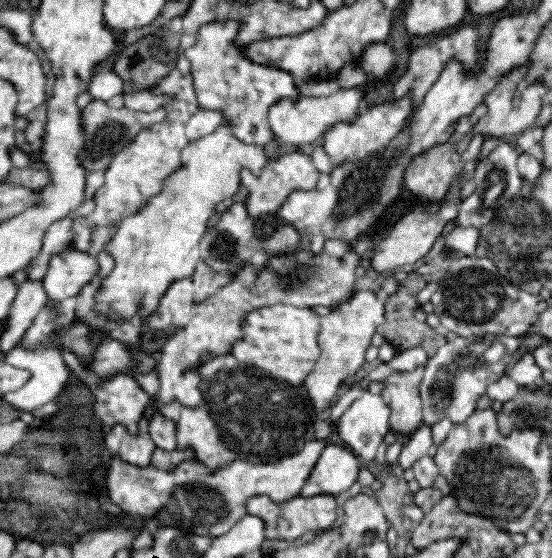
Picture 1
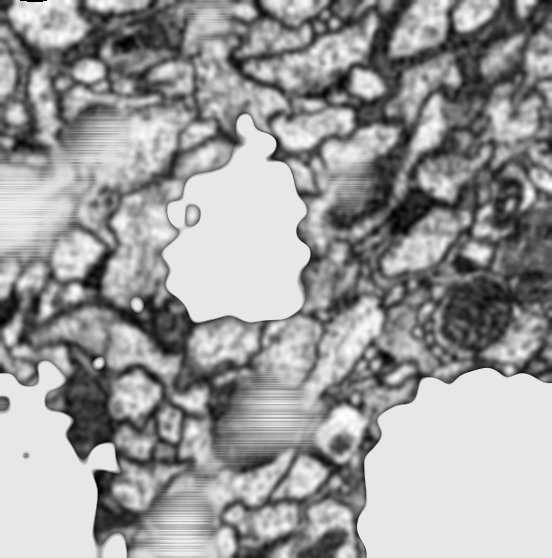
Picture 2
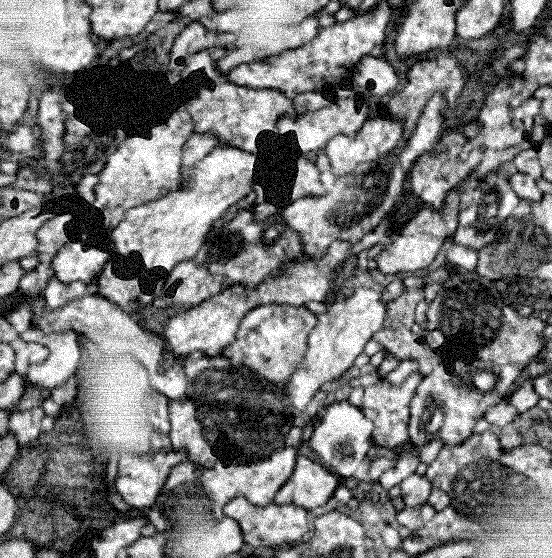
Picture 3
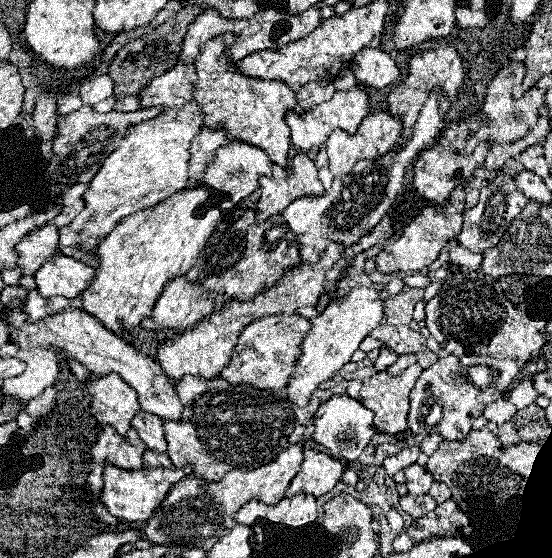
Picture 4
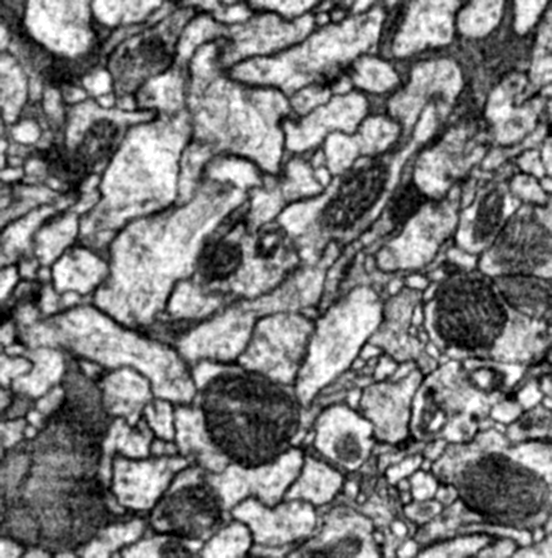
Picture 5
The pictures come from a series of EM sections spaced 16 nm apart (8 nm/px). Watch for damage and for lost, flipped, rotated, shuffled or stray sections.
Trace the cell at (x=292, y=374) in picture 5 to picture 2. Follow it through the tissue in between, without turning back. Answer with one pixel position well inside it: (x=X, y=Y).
(x=289, y=347)

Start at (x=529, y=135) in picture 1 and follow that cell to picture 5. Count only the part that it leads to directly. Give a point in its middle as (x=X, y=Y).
(x=530, y=163)

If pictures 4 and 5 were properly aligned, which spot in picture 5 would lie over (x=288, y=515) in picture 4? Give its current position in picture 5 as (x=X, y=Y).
(x=285, y=520)

